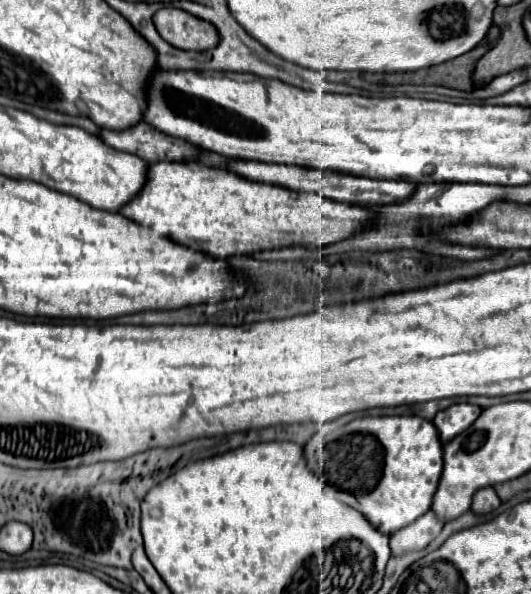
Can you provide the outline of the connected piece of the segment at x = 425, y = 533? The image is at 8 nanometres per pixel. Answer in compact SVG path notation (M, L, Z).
M433 512L423 514L421 518L417 518L417 522L413 522L413 526L405 526L405 530L393 532L389 540L391 554L401 556L413 550L423 550L431 540L439 536L441 528L443 528L443 522L439 522Z

